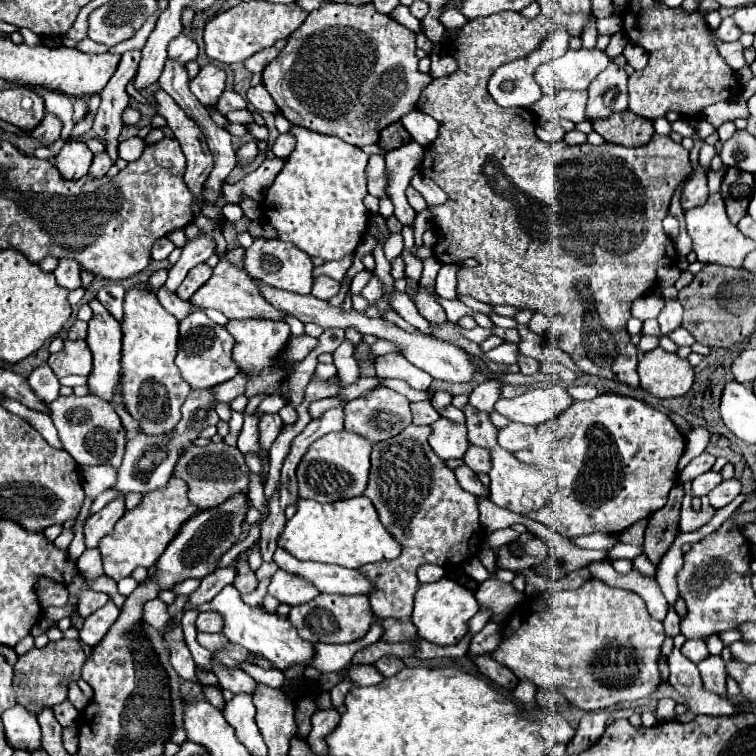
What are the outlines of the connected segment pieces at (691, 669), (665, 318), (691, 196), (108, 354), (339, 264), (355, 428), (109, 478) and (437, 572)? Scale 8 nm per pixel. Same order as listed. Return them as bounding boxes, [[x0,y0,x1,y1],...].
[[668,648,739,716],[659,300,683,336],[681,166,709,210],[87,300,121,402],[313,252,355,282],[343,386,411,442],[81,466,115,500],[417,564,445,584]]

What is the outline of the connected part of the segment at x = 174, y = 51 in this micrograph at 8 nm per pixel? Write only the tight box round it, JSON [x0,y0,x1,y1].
[169,34,199,64]

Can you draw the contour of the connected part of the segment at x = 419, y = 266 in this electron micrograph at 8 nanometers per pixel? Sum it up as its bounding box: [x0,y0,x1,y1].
[401,252,423,282]

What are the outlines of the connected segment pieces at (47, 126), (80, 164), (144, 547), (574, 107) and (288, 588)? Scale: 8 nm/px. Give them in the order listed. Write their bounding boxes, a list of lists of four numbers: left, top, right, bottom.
[[31,112,63,146],[57,140,93,180],[99,476,199,580],[555,90,587,122],[269,570,319,606]]

